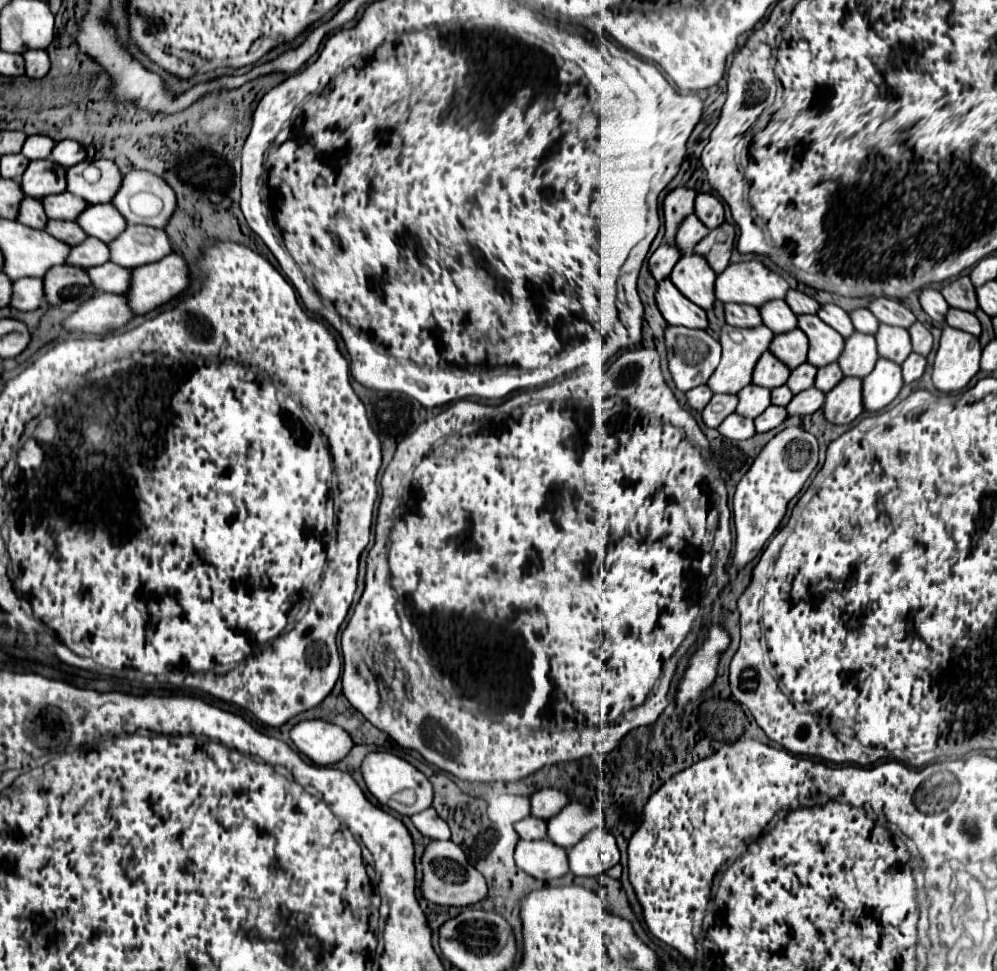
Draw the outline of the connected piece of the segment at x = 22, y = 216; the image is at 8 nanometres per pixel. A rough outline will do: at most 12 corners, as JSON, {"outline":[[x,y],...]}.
{"outline":[[23,199],[17,221],[45,229],[41,199]]}

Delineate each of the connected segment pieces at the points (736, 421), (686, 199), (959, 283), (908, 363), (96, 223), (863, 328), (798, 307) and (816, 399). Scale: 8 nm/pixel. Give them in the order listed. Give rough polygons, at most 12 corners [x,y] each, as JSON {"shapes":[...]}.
{"shapes":[[[729,415],[717,429],[727,439],[757,435],[753,419]],[[675,189],[665,197],[665,235],[671,243],[677,225],[693,213],[695,191]],[[969,277],[941,289],[945,301],[961,311],[979,309]],[[911,353],[903,367],[905,383],[917,381],[927,367],[927,359]],[[111,203],[89,205],[77,223],[111,243],[127,221]],[[869,309],[851,313],[859,333],[875,335],[879,319]],[[791,289],[785,301],[795,315],[813,313],[821,307],[813,297]],[[817,387],[797,393],[789,415],[811,415],[825,403]]]}

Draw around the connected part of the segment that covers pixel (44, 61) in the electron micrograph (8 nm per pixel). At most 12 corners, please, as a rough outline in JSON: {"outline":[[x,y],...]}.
{"outline":[[25,51],[25,73],[41,79],[51,69],[45,51]]}

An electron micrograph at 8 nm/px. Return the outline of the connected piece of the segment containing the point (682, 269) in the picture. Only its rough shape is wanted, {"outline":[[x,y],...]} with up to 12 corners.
{"outline":[[699,255],[673,267],[673,285],[701,309],[715,303],[715,273]]}

